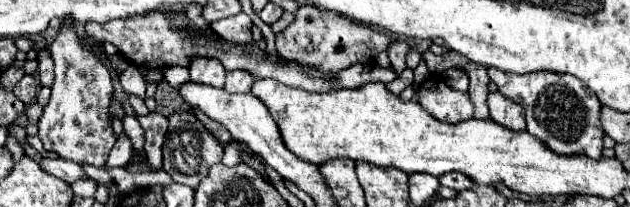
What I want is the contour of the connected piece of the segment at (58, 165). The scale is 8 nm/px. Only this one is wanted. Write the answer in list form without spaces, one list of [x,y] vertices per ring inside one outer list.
[[[43,157],[39,165],[41,165],[43,171],[47,171],[47,173],[59,177],[59,179],[63,179],[65,183],[73,183],[75,179],[79,179],[79,177],[85,175],[83,169],[81,169],[77,163],[73,163],[73,161],[65,161],[65,159]]]

